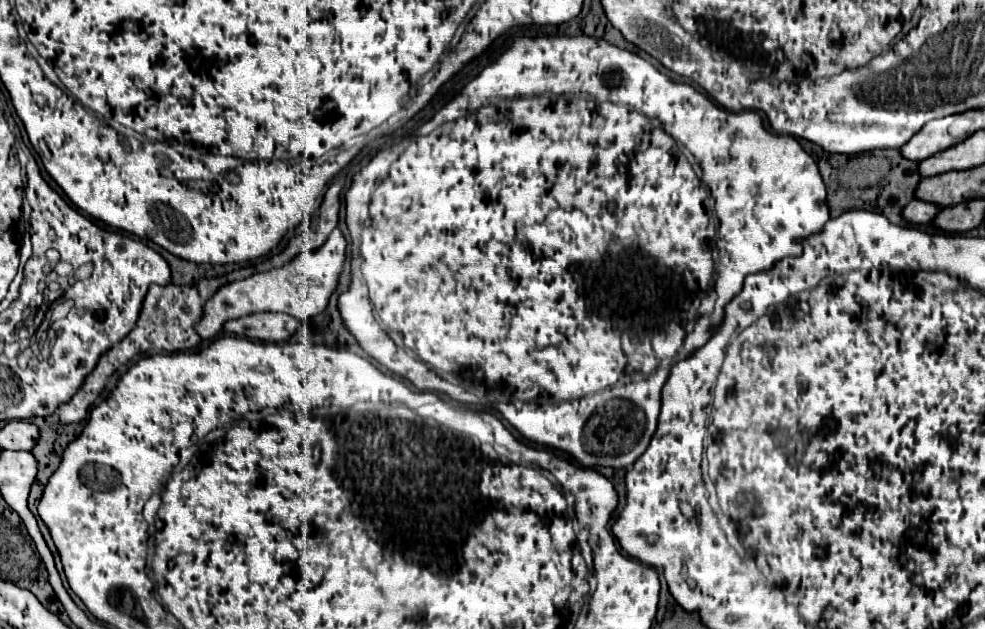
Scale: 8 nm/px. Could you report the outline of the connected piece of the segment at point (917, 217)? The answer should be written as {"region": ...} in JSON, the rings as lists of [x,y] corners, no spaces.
{"region":[[[912,200],[904,210],[904,218],[910,220],[910,222],[916,222],[916,224],[928,224],[936,218],[936,214],[940,212],[940,206],[934,204],[934,202],[924,202],[924,200]]]}

